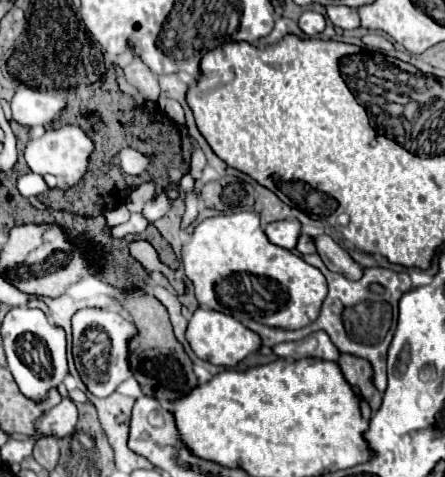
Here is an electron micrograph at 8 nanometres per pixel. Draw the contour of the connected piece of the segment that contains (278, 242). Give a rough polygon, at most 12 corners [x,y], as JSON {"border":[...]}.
{"border":[[279,220],[265,226],[269,242],[293,250],[301,224]]}

